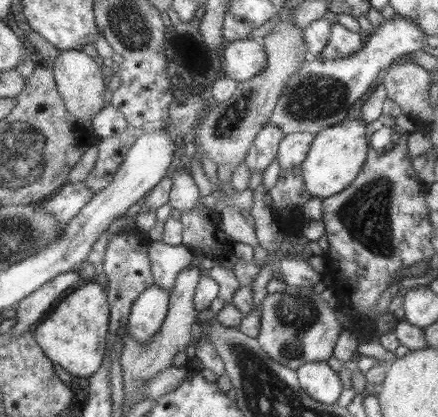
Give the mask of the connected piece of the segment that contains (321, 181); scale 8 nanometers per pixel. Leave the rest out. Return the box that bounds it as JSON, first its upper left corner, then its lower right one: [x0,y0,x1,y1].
[300,117,370,199]

